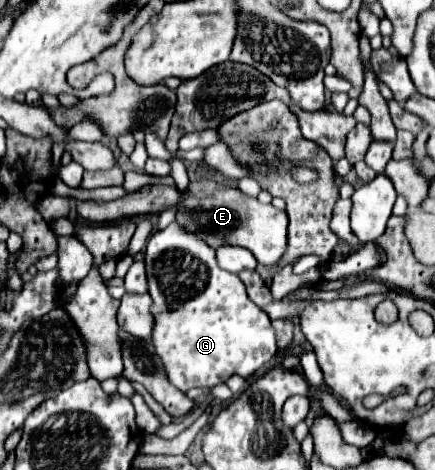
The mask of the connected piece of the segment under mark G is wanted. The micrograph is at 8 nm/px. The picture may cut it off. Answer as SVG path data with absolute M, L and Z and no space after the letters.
M171 223L161 231L155 231L145 247L145 265L149 279L149 295L153 297L153 345L161 357L169 381L187 391L191 387L213 387L223 383L231 375L245 379L253 377L263 365L267 365L275 353L275 331L267 313L263 313L245 293L243 281L229 271L223 271L215 261L215 249L205 245L197 233L189 233L183 225Z

